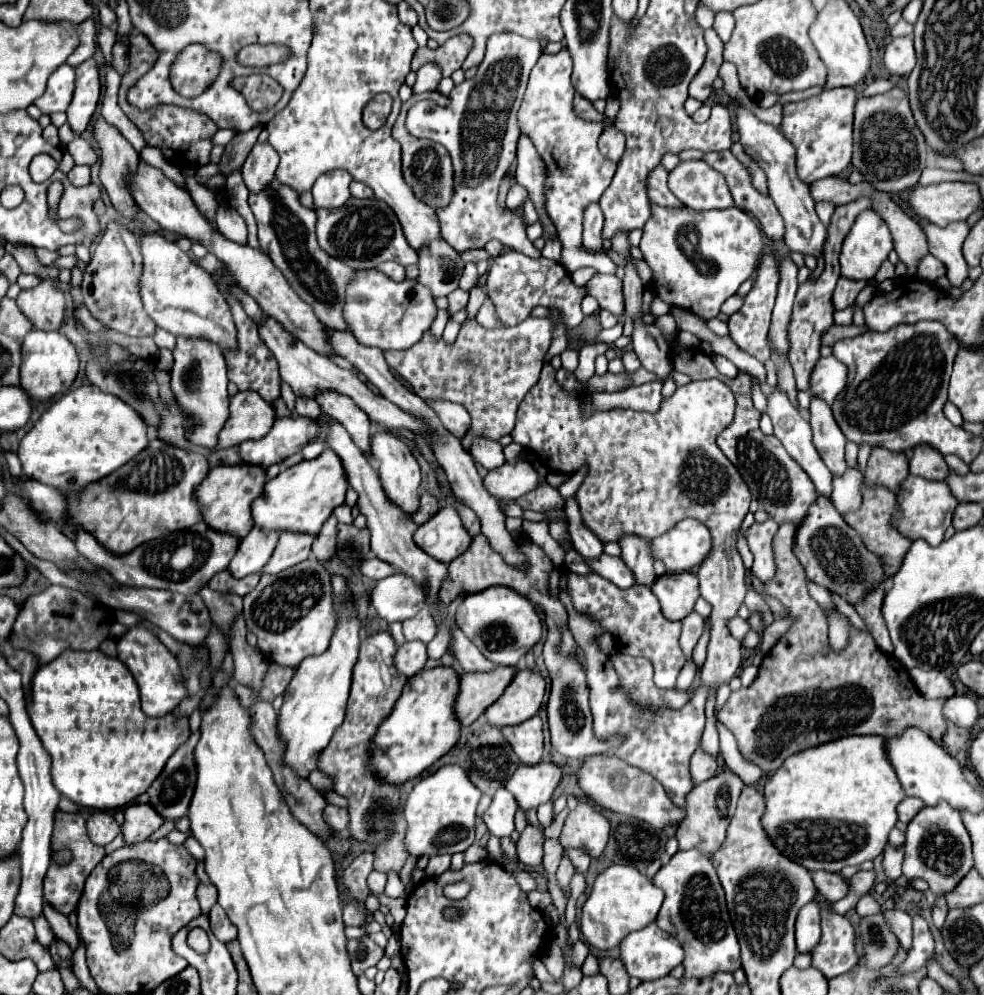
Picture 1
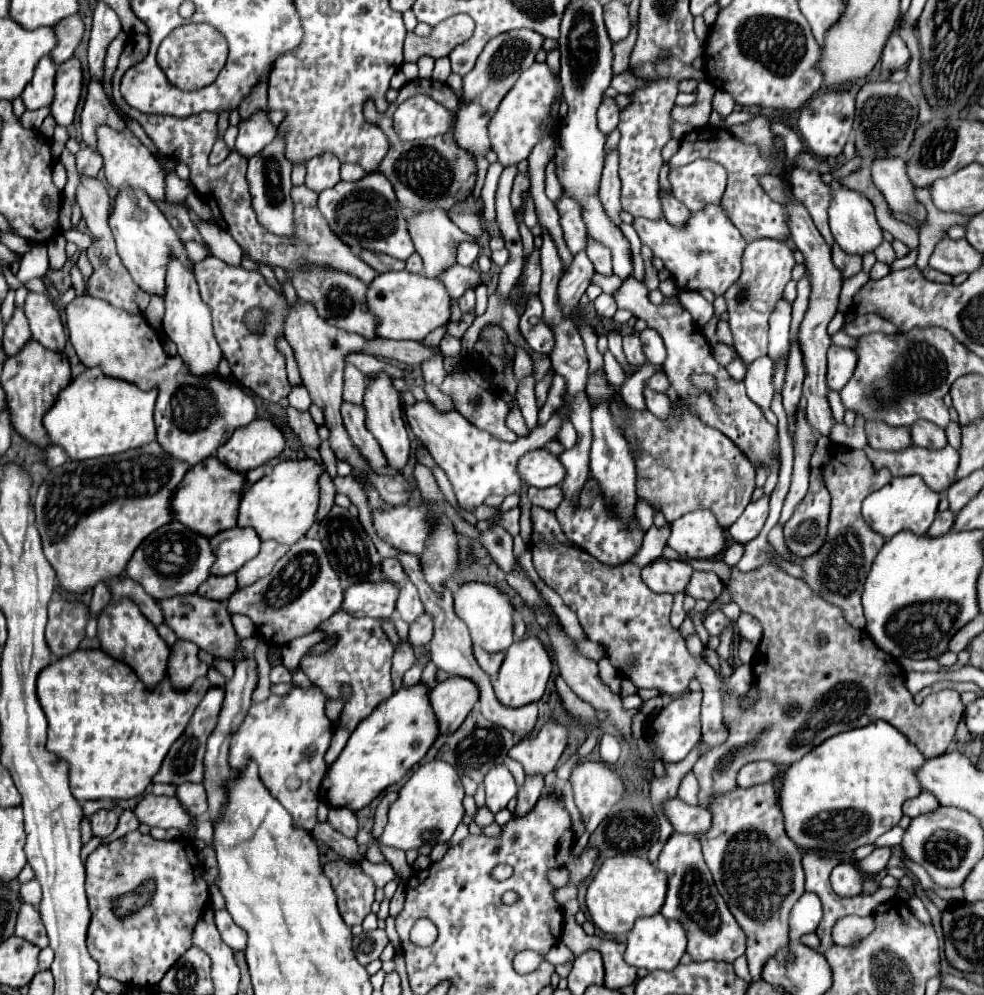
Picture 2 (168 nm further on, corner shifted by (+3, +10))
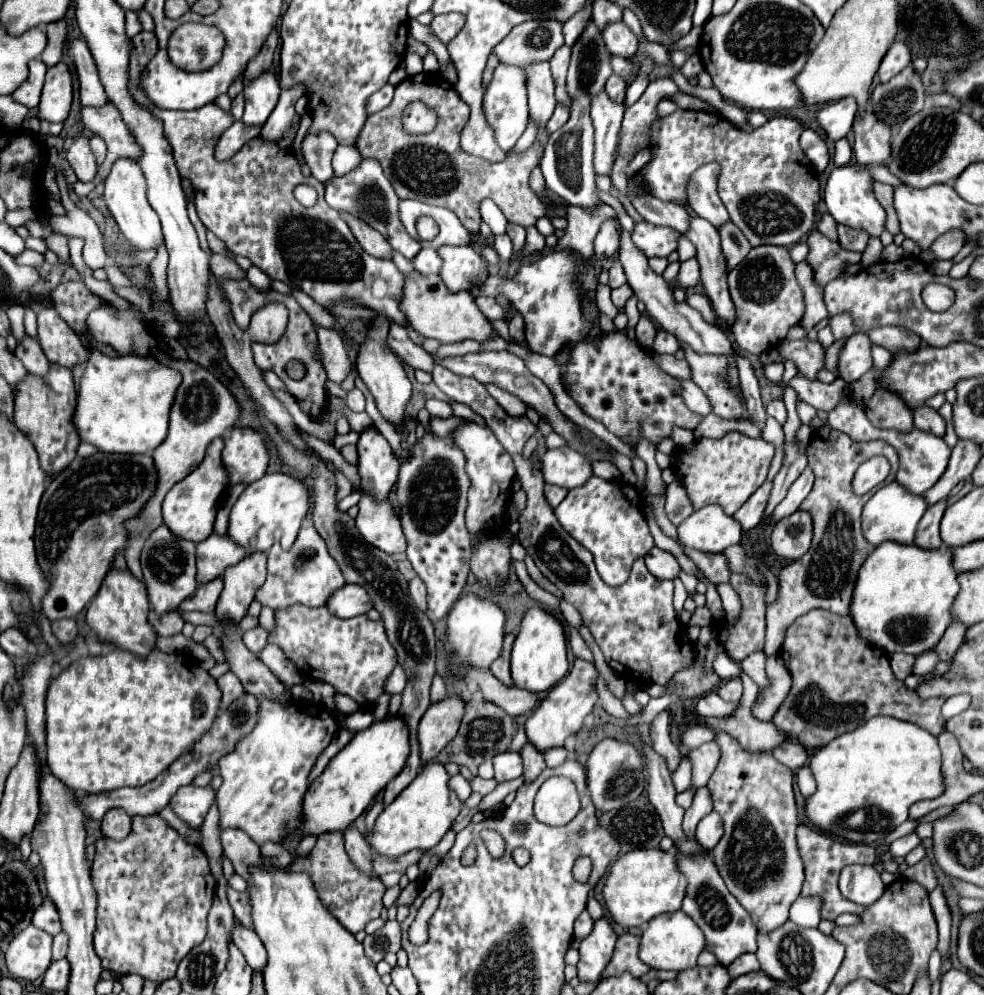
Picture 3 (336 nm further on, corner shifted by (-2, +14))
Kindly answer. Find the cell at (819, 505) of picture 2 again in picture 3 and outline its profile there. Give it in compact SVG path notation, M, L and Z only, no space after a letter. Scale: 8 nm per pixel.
M797 510L775 524L771 534L771 548L781 558L797 560L809 550L811 538L813 538L813 518L805 510Z

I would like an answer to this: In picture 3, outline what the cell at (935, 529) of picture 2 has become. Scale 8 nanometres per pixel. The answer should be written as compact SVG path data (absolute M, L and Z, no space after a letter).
M941 500L925 512L925 516L917 528L917 536L915 536L917 546L921 546L921 548L939 548L941 546L939 524L941 524L941 518L943 518L947 506L949 504L945 500Z

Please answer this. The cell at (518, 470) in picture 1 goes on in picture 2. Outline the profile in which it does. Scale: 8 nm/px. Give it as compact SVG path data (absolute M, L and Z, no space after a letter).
M544 448L524 454L518 462L518 472L520 478L534 488L558 486L566 476L566 468L558 460L558 456L546 452Z

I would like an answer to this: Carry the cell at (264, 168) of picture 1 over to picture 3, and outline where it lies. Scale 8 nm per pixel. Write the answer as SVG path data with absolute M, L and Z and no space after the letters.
M275 70L259 76L259 80L253 80L249 86L245 86L243 94L245 94L245 114L241 122L247 126L263 126L271 116L271 112L275 110L281 94Z

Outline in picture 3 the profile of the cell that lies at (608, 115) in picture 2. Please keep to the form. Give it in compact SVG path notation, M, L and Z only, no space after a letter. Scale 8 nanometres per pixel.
M613 74L611 80L607 80L605 92L607 92L607 96L609 96L613 102L623 104L623 100L625 100L625 88L627 88L627 84L623 82L623 78L619 78L617 74Z

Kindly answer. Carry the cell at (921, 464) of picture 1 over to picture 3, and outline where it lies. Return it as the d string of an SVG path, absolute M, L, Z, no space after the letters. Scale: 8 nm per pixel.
M923 406L923 408L917 408L913 412L913 418L915 418L915 428L917 430L931 432L935 436L945 436L945 422L943 422L943 418L939 416L937 410L933 410L929 406Z

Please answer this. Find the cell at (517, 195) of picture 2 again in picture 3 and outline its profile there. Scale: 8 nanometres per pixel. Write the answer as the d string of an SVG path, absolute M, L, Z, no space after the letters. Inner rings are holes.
M421 72L417 76L405 78L395 88L395 98L385 108L385 112L377 112L367 118L357 148L363 158L375 158L383 166L385 176L391 180L401 200L419 200L425 204L449 208L471 234L479 232L479 204L483 198L491 198L503 210L505 218L511 224L519 224L525 228L533 226L537 218L545 216L545 204L529 186L531 170L539 164L541 158L539 148L535 148L533 144L521 156L509 156L499 164L491 164L487 160L463 152L459 138L467 120L469 106L463 100L459 100L459 94L453 88L453 84L447 84L447 80L439 72ZM413 100L421 100L435 108L439 122L431 136L407 136L403 132L401 114L403 108Z

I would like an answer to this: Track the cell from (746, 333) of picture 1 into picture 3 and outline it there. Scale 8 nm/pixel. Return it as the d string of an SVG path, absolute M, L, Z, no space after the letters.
M757 246L731 270L729 292L737 310L731 334L737 346L753 356L761 356L775 348L791 324L803 318L803 292L795 280L795 262L785 246Z

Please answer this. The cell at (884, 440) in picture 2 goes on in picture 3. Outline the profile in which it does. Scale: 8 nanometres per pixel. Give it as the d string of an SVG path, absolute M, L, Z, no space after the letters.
M881 388L875 392L867 406L867 418L877 428L889 428L899 432L911 432L913 430L913 414L911 410L889 392L883 392Z

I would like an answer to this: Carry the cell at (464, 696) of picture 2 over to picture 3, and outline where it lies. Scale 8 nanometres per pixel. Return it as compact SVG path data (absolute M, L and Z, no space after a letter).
M451 694L427 708L417 728L423 760L435 758L455 738L463 714L465 700L459 694Z

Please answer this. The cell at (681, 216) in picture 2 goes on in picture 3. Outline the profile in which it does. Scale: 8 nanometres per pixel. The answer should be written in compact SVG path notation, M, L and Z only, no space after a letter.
M691 216L685 238L689 238L697 248L703 288L717 316L725 324L733 324L735 308L729 296L727 276L723 276L723 254L721 254L721 242L719 242L717 228L699 216Z

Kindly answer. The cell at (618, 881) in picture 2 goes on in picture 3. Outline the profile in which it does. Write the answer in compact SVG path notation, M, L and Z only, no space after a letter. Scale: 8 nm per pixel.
M631 850L621 854L609 870L609 876L603 886L605 908L611 918L623 928L637 928L647 924L657 914L675 912L681 908L681 900L685 896L685 876L675 868L675 860L671 852L655 850Z

